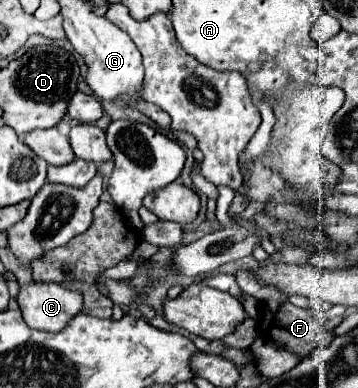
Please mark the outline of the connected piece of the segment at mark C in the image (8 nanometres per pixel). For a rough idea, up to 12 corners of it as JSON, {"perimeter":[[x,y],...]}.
{"perimeter":[[61,284],[23,286],[25,322],[61,332],[81,312],[79,292]]}

